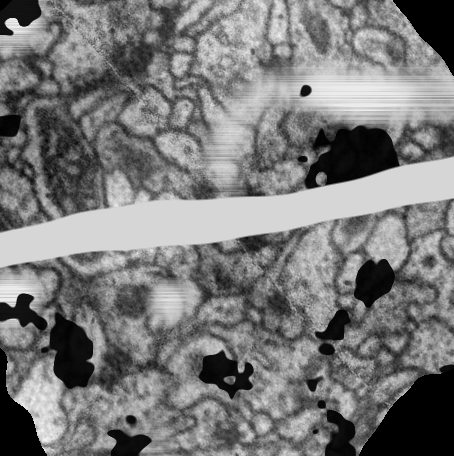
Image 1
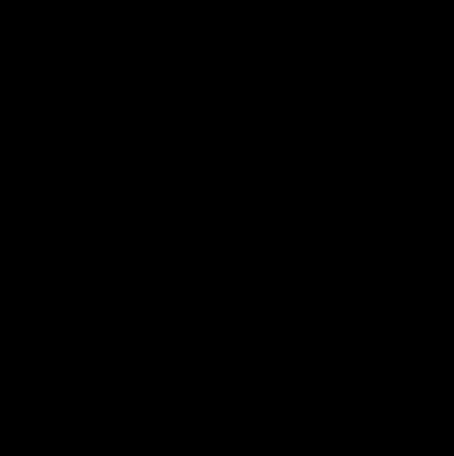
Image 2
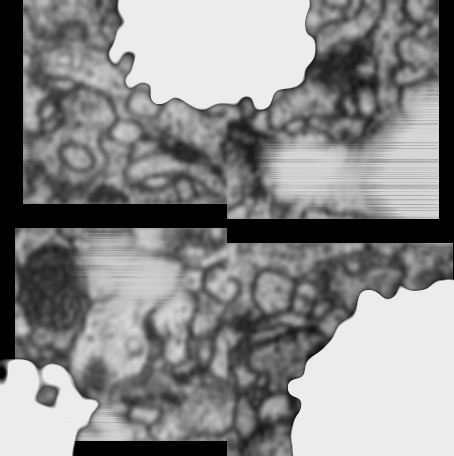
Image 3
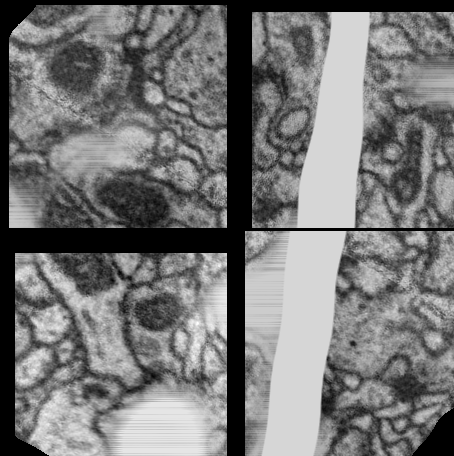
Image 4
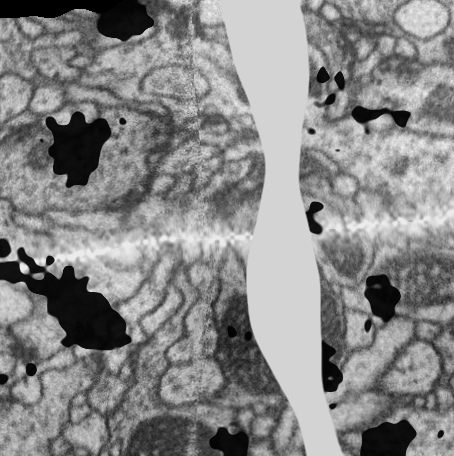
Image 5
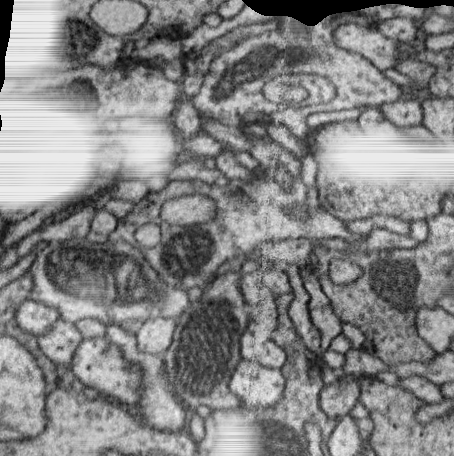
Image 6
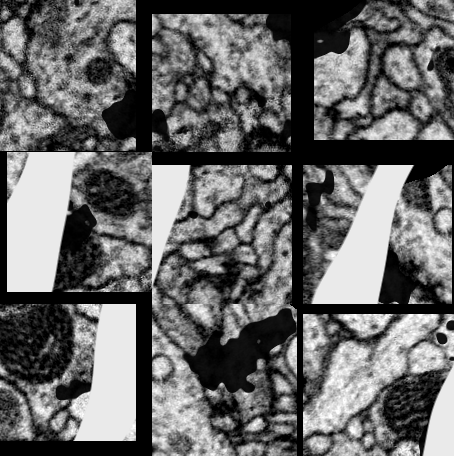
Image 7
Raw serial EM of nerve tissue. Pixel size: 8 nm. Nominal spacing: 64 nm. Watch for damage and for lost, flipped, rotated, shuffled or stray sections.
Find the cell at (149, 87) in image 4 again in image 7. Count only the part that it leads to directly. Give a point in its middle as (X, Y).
(192, 249)

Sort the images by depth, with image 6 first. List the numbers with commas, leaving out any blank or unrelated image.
6, 5, 7, 3, 4, 1

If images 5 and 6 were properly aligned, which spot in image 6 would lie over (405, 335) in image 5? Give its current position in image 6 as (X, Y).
(106, 333)

